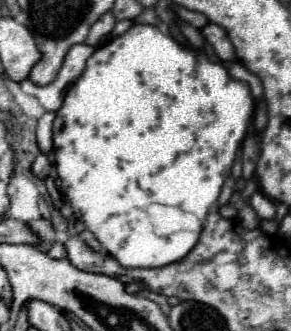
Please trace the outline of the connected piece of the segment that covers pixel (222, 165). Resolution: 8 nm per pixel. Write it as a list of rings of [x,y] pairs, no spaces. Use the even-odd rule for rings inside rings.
[[[142,23],[132,25],[124,35],[114,37],[112,41],[108,41],[102,47],[98,47],[90,55],[84,73],[66,91],[64,103],[56,111],[56,119],[54,119],[54,127],[52,127],[56,169],[58,169],[58,177],[62,181],[66,199],[70,201],[76,219],[80,219],[96,235],[100,245],[110,255],[114,255],[114,259],[118,259],[118,263],[122,263],[124,267],[164,267],[164,265],[170,265],[170,263],[178,261],[178,259],[184,259],[190,253],[190,249],[196,245],[196,241],[198,241],[207,219],[208,209],[210,209],[210,205],[216,203],[226,177],[230,175],[232,163],[236,159],[238,145],[246,137],[246,131],[248,131],[248,125],[250,125],[253,113],[254,99],[252,99],[248,83],[232,79],[228,75],[228,69],[222,63],[212,63],[206,57],[204,51],[182,47],[176,39],[172,39],[170,35],[160,33],[154,25],[142,25]],[[152,205],[164,205],[164,207],[180,209],[182,213],[188,215],[188,219],[186,219],[188,229],[182,227],[178,231],[172,231],[172,233],[168,231],[166,233],[164,227],[156,225],[156,221],[152,217],[152,209],[150,209]]]

